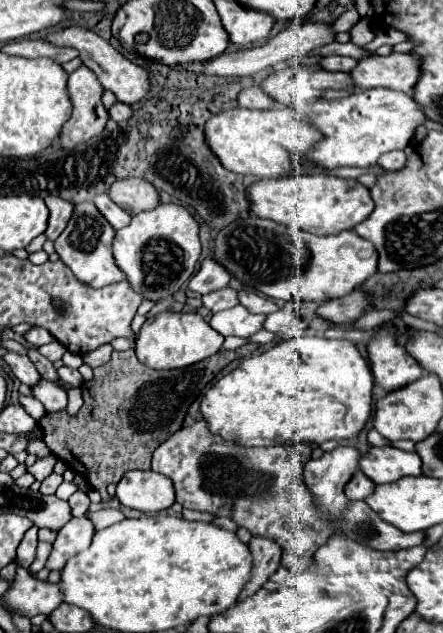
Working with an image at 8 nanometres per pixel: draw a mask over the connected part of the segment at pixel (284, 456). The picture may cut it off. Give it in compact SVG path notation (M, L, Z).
M196 419L192 425L182 427L176 431L168 441L164 441L152 457L152 471L162 473L172 479L176 487L176 501L182 507L188 509L198 509L198 511L210 511L216 517L230 517L234 519L240 527L246 527L252 531L252 535L262 535L276 539L284 553L280 566L285 568L285 580L273 582L268 579L261 589L266 591L276 591L282 587L292 587L292 589L306 589L306 591L319 591L322 589L324 578L306 578L306 569L312 565L312 555L314 551L326 543L326 539L332 535L336 529L332 523L328 523L314 507L312 495L308 493L302 477L302 463L310 459L310 445L306 443L294 443L294 445L272 445L272 447L240 447L238 443L220 439L220 435L212 435L208 431L208 423L204 419Z

